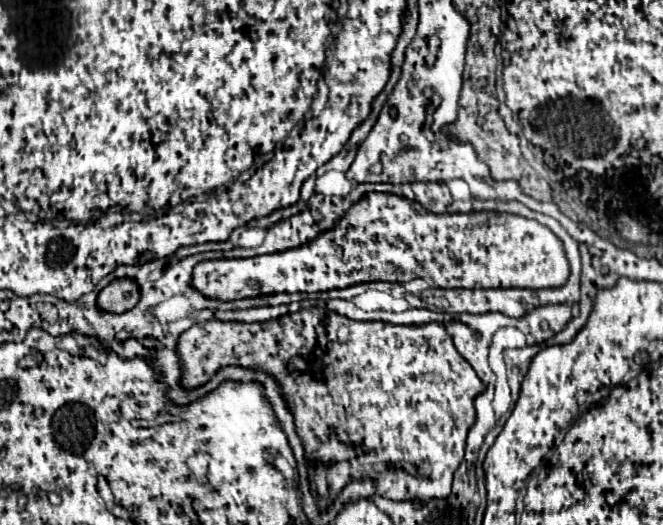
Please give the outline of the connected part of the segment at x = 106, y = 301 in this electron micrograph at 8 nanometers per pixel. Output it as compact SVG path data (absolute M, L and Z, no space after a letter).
M114 280L98 294L98 304L104 312L128 312L136 306L140 294L132 280Z

